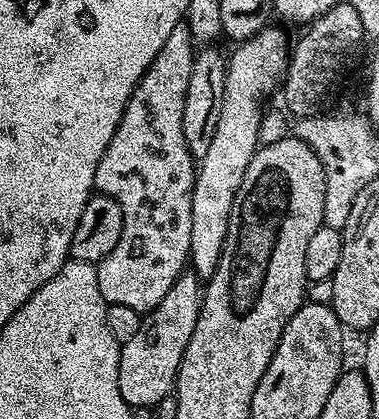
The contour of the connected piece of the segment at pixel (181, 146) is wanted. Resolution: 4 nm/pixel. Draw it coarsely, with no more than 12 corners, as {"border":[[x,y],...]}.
{"border":[[171,29],[93,186],[123,209],[96,264],[142,313],[189,262],[195,160],[183,141],[195,42]]}

